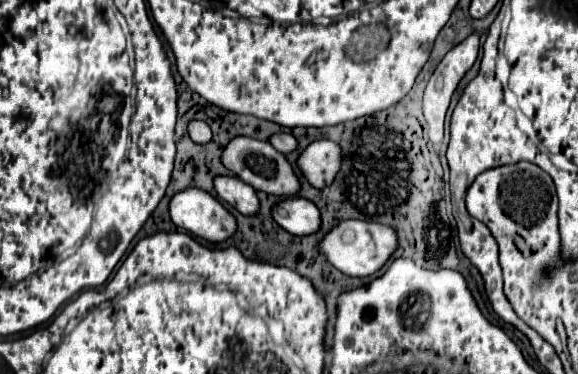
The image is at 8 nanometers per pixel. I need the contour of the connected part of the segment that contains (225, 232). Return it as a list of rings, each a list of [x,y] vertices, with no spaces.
[[[188,188],[170,202],[170,218],[178,228],[208,242],[224,242],[236,232],[236,218],[208,192]]]

